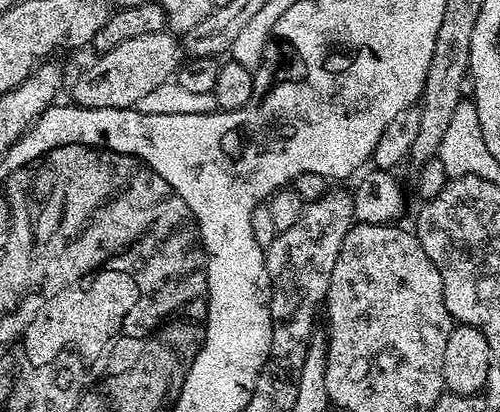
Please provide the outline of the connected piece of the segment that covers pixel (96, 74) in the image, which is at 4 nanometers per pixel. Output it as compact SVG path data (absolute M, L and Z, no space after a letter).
M167 31L156 35L136 35L136 39L128 39L128 43L120 43L120 47L112 47L112 51L93 58L94 65L90 65L74 81L70 93L73 104L81 109L132 109L138 106L140 98L150 94L160 83L171 80L177 74L179 65L184 60L184 49L179 38Z

